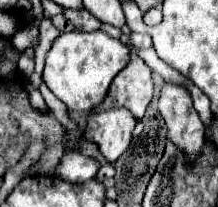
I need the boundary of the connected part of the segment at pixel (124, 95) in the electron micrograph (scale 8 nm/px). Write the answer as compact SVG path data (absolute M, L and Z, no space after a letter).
M132 53L130 63L114 77L110 91L98 109L126 107L136 119L142 119L152 95L152 71L136 53Z

